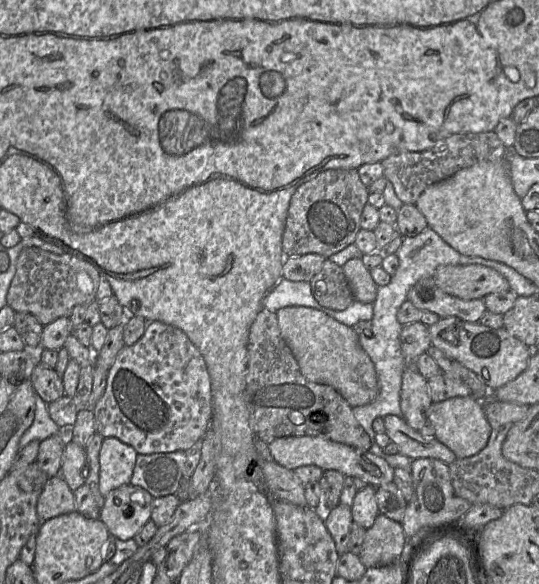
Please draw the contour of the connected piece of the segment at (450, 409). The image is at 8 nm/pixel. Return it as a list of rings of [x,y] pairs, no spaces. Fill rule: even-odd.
[[[471,395],[433,403],[427,411],[427,420],[434,427],[434,437],[448,447],[458,459],[474,456],[483,450],[491,434],[484,404]]]

